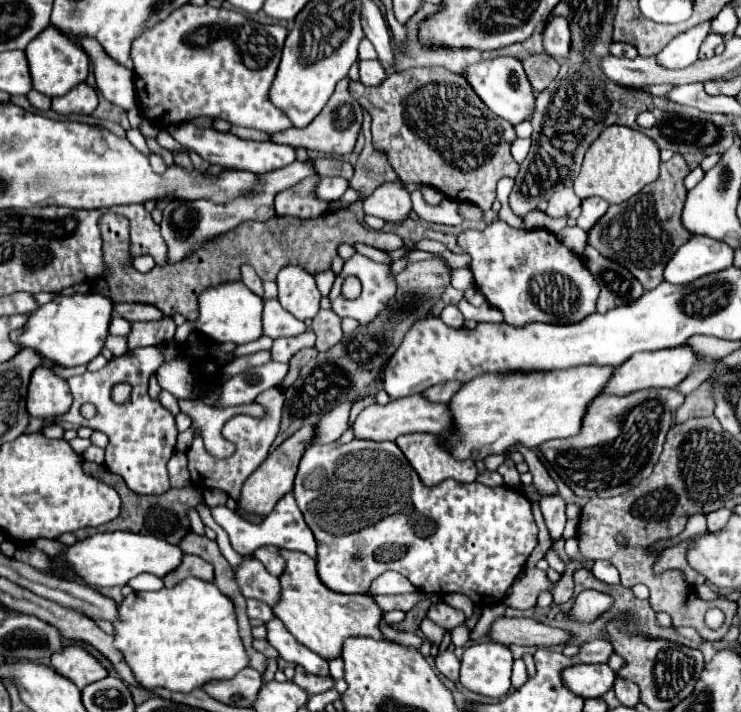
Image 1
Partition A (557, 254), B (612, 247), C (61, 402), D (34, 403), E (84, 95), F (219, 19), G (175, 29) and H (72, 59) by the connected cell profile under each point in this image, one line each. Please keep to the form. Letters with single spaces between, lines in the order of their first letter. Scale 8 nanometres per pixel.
A
B
C D
E
F G
H

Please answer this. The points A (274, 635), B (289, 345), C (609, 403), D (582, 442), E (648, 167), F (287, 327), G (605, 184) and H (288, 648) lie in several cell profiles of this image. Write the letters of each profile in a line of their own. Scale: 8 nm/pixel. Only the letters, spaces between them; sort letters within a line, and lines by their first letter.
A H
B
C D
E G
F

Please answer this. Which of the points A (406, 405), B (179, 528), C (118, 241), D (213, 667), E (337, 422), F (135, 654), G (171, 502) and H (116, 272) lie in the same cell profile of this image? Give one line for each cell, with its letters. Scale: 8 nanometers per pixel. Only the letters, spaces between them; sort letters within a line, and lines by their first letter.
A
B G
C H
D F
E

